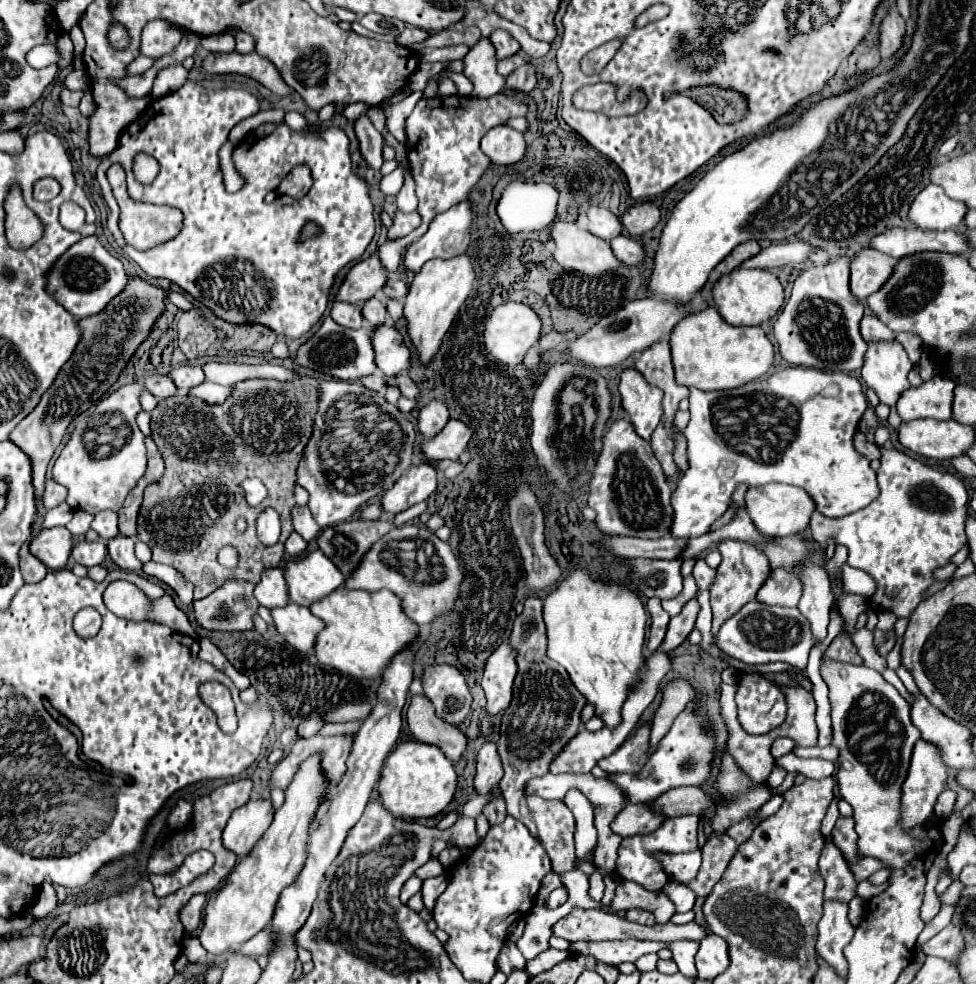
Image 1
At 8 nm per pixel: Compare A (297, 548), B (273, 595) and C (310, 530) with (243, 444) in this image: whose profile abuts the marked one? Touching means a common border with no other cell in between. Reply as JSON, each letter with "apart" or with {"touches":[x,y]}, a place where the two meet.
{"A":{"touches":[283,546]},"B":{"touches":[267,569]},"C":{"touches":[291,518]}}

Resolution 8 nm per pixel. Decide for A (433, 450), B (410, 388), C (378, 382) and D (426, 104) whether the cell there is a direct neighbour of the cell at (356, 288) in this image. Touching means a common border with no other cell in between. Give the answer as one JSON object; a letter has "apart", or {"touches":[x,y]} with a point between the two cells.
{"A":"apart","B":"apart","C":"apart","D":{"touches":[382,263]}}

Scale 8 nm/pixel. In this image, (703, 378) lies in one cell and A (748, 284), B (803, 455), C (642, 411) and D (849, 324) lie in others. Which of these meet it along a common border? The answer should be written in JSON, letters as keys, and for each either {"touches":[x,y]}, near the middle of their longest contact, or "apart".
{"A":{"touches":[734,325]},"B":{"touches":[733,387]},"C":"apart","D":{"touches":[775,348]}}

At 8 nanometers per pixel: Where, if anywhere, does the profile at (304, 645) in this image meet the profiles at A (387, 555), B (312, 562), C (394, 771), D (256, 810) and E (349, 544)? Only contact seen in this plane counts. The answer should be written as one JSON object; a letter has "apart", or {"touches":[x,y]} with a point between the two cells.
{"A":"apart","B":{"touches":[299,603]},"C":"apart","D":"apart","E":"apart"}

